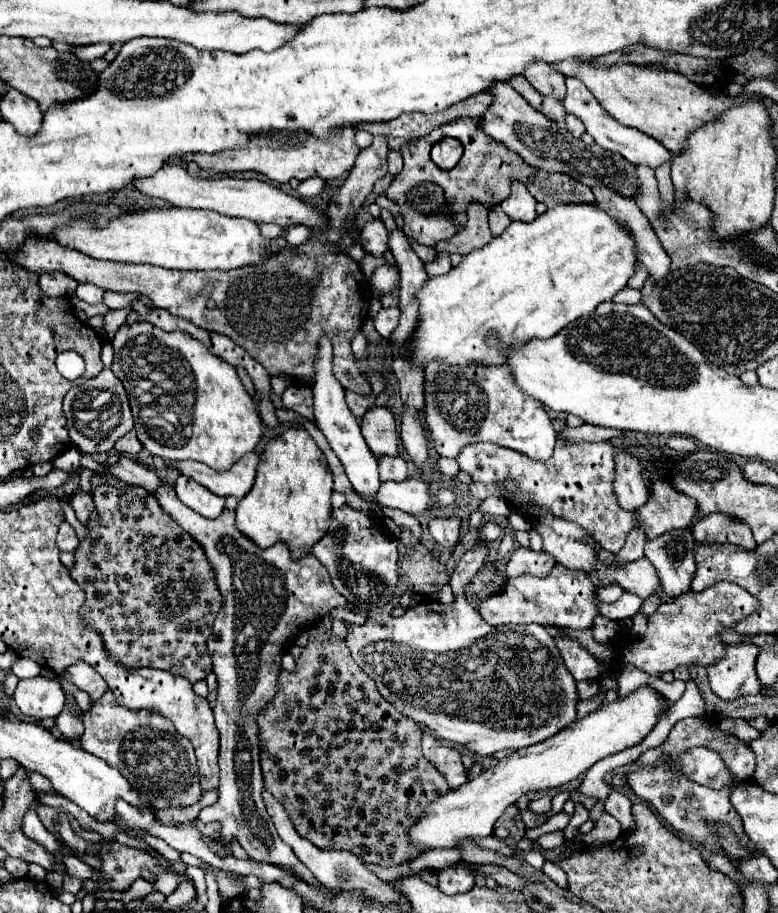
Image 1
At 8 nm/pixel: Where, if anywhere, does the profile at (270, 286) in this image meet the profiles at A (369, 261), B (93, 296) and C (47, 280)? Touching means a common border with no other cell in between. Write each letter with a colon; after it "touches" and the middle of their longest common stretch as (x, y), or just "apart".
A: touches (362, 271)
B: touches (94, 284)
C: touches (63, 273)

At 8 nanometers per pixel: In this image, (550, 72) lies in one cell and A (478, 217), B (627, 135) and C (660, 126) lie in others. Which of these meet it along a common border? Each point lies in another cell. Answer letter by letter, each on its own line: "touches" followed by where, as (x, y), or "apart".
A: apart
B: touches (565, 89)
C: touches (557, 70)

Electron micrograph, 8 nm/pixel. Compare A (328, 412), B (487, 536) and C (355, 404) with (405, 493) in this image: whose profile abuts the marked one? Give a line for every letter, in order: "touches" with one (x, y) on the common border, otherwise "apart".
A: touches (375, 492)
B: apart
C: apart

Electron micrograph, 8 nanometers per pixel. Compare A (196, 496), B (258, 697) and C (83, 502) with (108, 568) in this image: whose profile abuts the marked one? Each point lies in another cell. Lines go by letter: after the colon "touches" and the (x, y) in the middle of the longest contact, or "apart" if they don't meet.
A: apart
B: touches (210, 566)
C: touches (93, 500)

